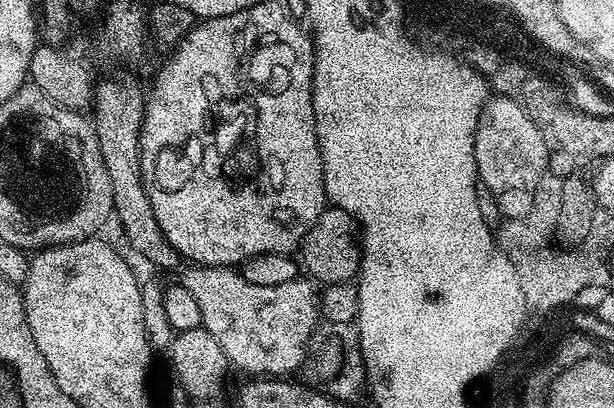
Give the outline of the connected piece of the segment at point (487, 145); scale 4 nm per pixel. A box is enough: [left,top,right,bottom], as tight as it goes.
[474,97,544,219]

